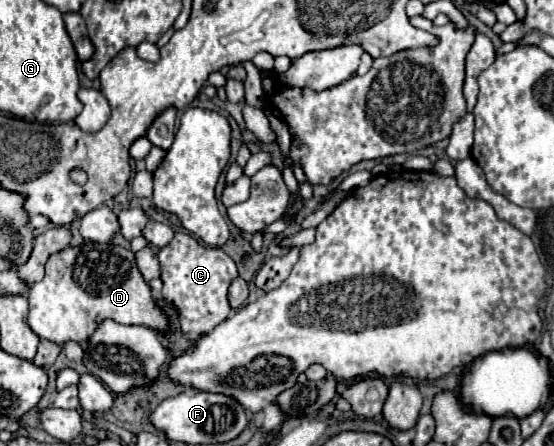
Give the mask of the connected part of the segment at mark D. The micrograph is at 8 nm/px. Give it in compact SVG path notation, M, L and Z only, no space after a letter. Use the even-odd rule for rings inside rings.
M86 242L82 248L66 248L46 262L46 276L30 286L30 328L50 342L86 342L96 324L112 318L120 324L144 324L164 330L168 320L156 306L148 282L136 268L134 254L122 246Z

